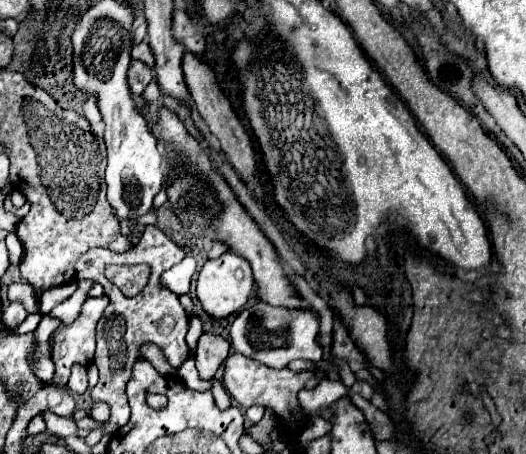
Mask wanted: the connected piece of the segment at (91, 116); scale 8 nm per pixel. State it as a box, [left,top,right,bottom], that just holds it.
[84,98,102,126]

